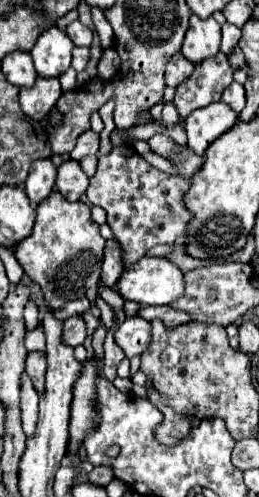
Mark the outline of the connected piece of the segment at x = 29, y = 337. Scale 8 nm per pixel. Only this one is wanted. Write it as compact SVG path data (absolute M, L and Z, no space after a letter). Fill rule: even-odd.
M41 326L25 334L25 346L27 350L45 350L45 334Z

